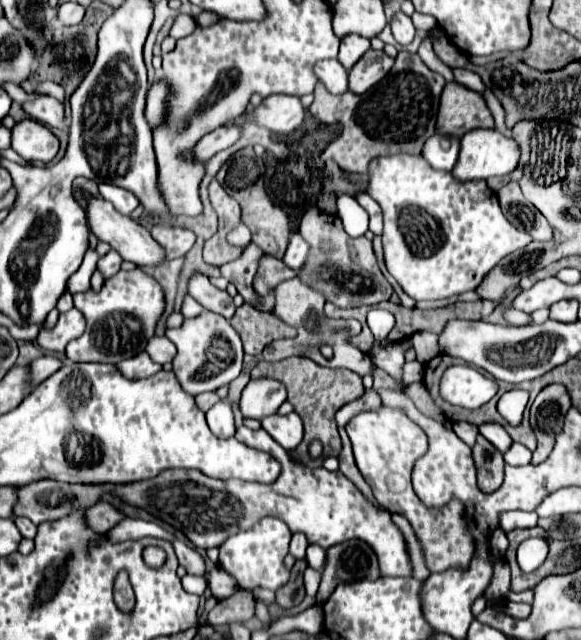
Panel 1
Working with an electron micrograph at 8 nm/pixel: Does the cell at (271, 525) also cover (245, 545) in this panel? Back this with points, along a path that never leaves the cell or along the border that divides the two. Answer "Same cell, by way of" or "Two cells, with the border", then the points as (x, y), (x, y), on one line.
Same cell, by way of (257, 535)

